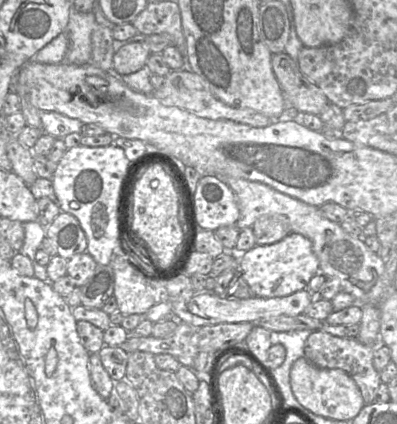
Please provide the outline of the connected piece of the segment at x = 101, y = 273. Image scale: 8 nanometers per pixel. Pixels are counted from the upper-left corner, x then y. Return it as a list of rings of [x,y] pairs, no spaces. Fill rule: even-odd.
[[[99,265],[88,282],[80,288],[81,304],[87,308],[102,309],[114,296],[115,274],[110,265]]]

